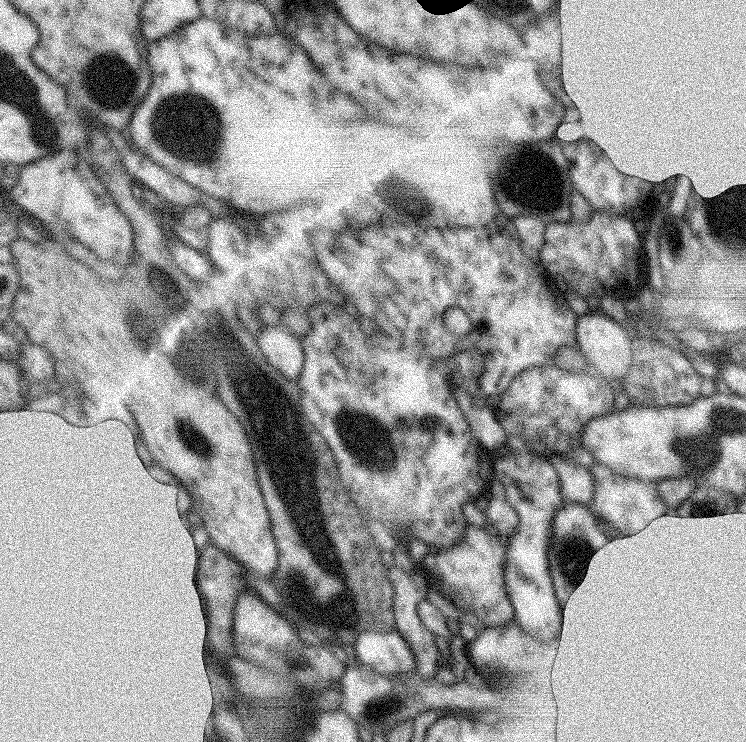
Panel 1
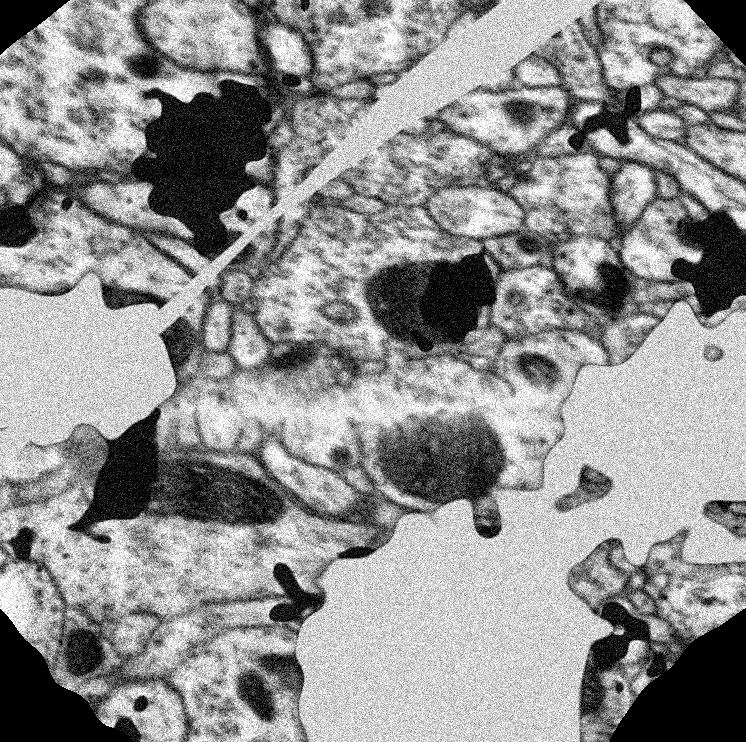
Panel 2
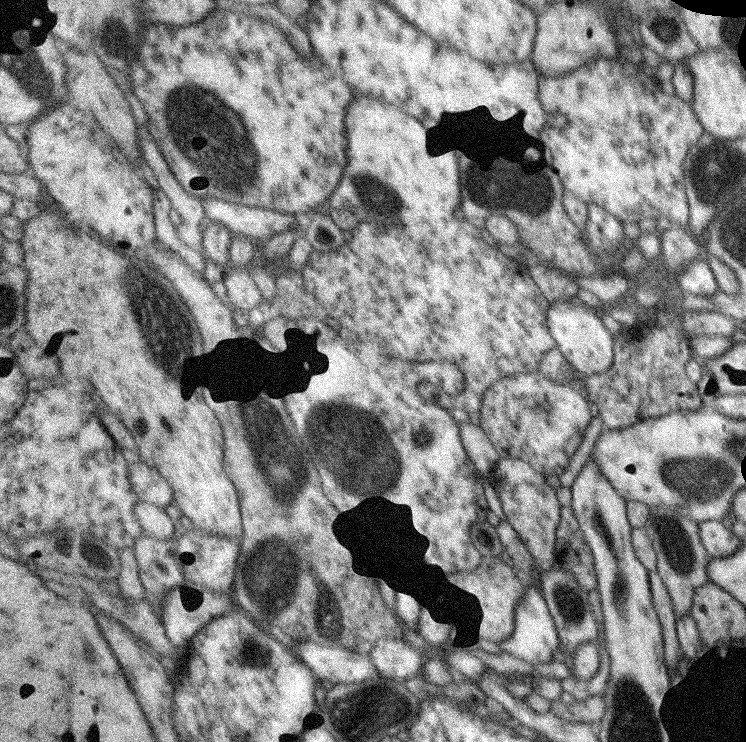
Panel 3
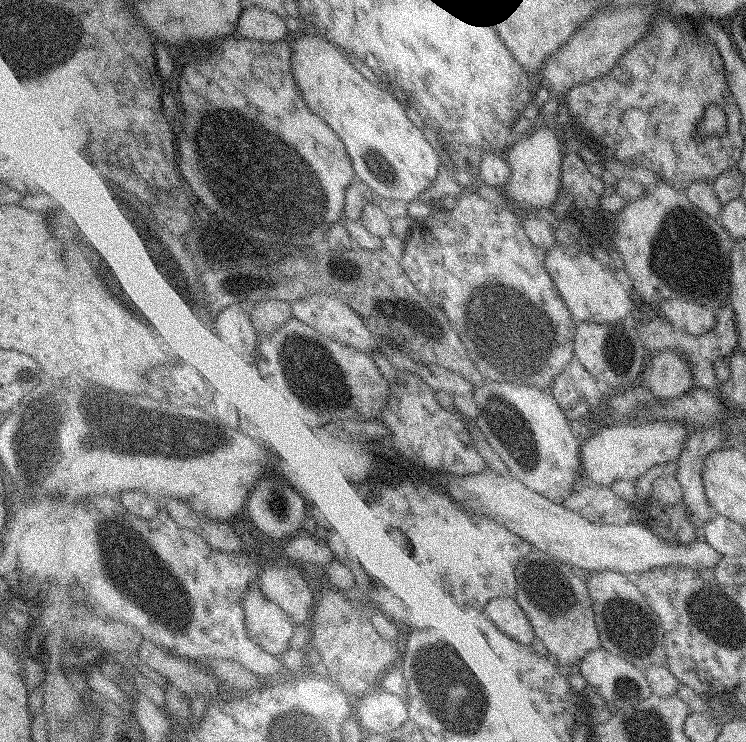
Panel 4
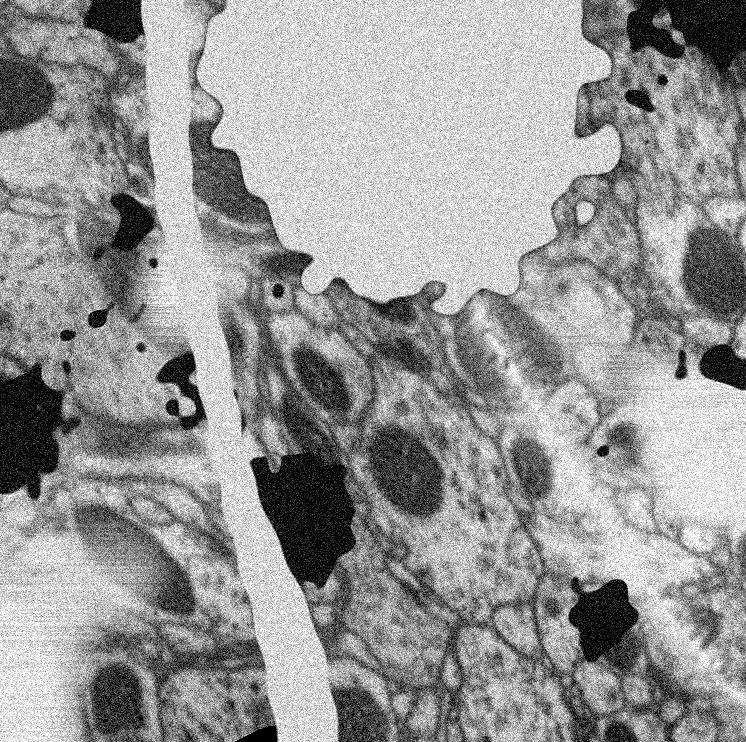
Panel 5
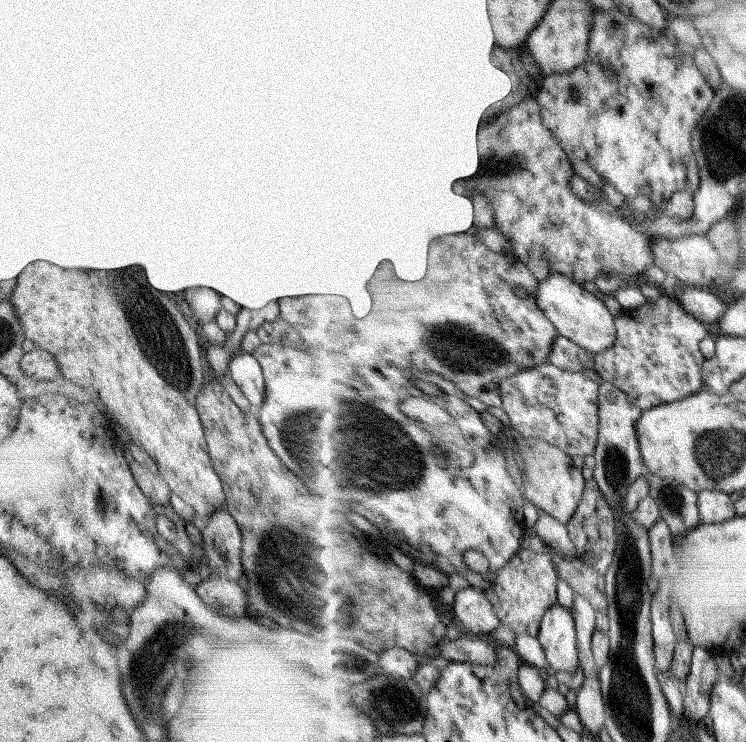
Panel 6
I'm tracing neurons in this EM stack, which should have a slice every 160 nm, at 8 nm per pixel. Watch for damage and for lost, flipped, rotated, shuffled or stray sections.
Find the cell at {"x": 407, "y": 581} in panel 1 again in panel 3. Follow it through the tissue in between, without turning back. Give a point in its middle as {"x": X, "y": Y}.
{"x": 395, "y": 661}

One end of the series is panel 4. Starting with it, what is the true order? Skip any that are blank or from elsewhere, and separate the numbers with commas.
4, 5, 2, 6, 3, 1

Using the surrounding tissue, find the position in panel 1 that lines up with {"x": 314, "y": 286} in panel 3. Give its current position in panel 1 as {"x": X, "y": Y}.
{"x": 327, "y": 272}

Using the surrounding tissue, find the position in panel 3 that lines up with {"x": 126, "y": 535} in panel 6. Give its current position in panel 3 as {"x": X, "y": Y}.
{"x": 121, "y": 530}

